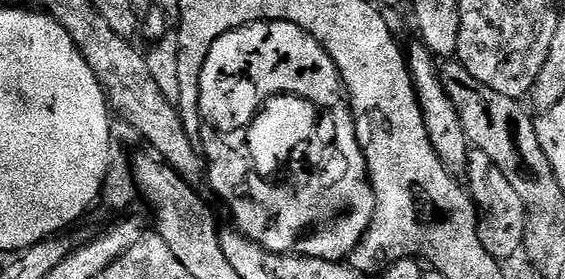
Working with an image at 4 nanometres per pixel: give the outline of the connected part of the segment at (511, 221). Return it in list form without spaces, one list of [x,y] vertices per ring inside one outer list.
[[[487,158],[479,159],[469,159],[466,165],[470,195],[478,209],[478,238],[482,238],[482,246],[486,246],[486,254],[503,262],[511,256],[521,255],[526,238],[528,208],[522,202],[522,198],[518,198],[517,191],[514,190],[514,186],[510,186],[507,178],[493,170],[492,161]]]

